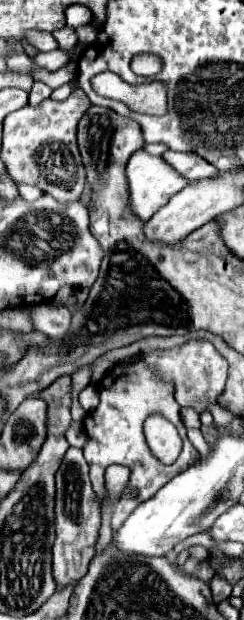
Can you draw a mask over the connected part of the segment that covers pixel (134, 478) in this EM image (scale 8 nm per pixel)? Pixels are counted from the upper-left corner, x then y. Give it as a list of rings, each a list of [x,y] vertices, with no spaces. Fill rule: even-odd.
[[[142,358],[116,362],[114,368],[110,370],[110,374],[98,382],[98,392],[100,392],[98,408],[92,410],[90,414],[86,414],[86,418],[84,418],[84,432],[88,436],[88,440],[84,444],[84,458],[90,466],[90,482],[92,482],[92,488],[96,490],[96,498],[98,498],[100,506],[108,500],[108,490],[104,486],[106,466],[122,464],[122,466],[130,468],[130,480],[126,484],[126,488],[118,494],[118,500],[112,504],[110,526],[112,526],[112,530],[118,530],[140,502],[152,498],[164,486],[164,480],[172,480],[176,474],[190,468],[200,458],[200,454],[186,436],[186,428],[180,418],[180,406],[174,400],[172,382],[160,378],[160,374],[156,374],[156,370],[152,366],[148,366]],[[150,412],[160,412],[164,418],[174,422],[174,426],[180,432],[184,446],[182,446],[178,460],[172,464],[162,464],[150,452],[150,448],[146,444],[146,438],[142,434],[142,424],[150,416]]]

